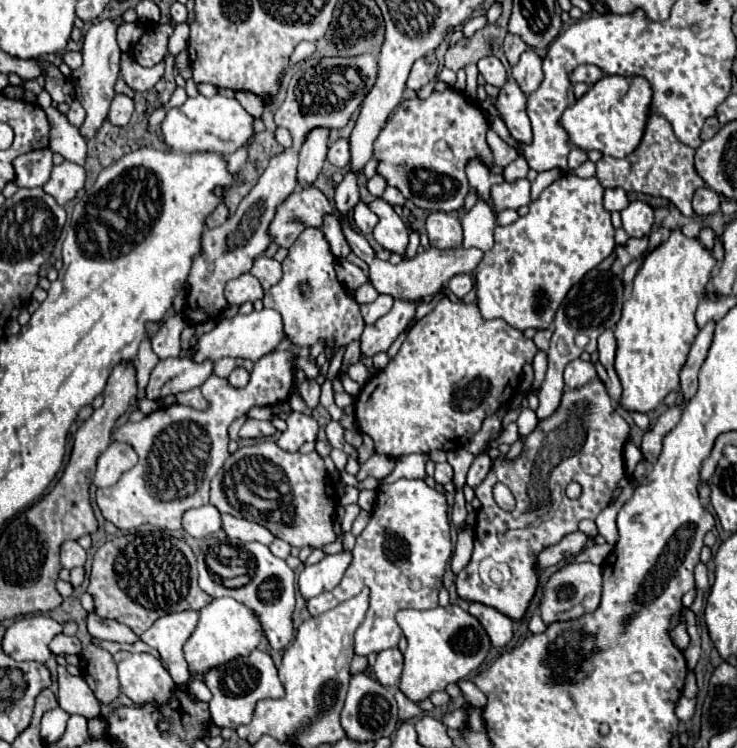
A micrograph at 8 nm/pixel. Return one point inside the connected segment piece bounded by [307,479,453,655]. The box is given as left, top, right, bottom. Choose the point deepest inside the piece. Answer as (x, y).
(401, 555)

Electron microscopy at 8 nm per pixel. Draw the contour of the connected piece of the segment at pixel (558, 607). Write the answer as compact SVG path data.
M569 563L559 569L545 585L541 599L541 619L549 625L555 621L577 619L589 611L595 611L601 601L601 567L593 563Z

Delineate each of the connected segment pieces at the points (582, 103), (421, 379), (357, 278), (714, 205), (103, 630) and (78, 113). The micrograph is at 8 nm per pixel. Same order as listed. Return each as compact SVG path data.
M605 75L599 79L581 99L575 101L563 115L561 125L569 133L569 141L581 149L597 149L603 155L625 157L637 143L641 143L641 131L645 131L645 119L649 117L649 103L653 89L647 79Z
M445 297L411 327L395 359L363 385L355 403L357 427L373 437L377 453L389 457L465 447L487 417L513 401L521 371L533 361L537 351L533 339L509 327L503 319L483 319L477 303L453 303Z
M337 261L337 277L339 277L339 281L347 287L347 289L351 289L351 291L355 291L357 287L361 287L361 285L365 285L369 279L367 279L367 275L357 267L357 265L353 265L353 263L349 263L349 261Z
M701 187L695 191L693 209L697 215L711 215L719 211L719 195L709 187Z
M93 611L87 617L87 629L89 629L91 637L97 637L97 639L107 639L107 641L117 641L117 643L135 643L137 641L137 635L127 625L111 621L111 619L103 619Z
M77 99L71 103L69 113L67 113L67 119L69 119L71 125L81 127L81 123L83 123L83 119L85 119L85 109L83 109L83 105L81 105Z

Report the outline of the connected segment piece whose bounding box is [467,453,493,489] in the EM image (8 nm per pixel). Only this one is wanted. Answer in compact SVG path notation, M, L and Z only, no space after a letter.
M485 453L477 455L469 473L467 473L467 485L475 489L487 477L487 473L491 471L491 465L493 465L493 461L489 459L489 455L485 455Z

